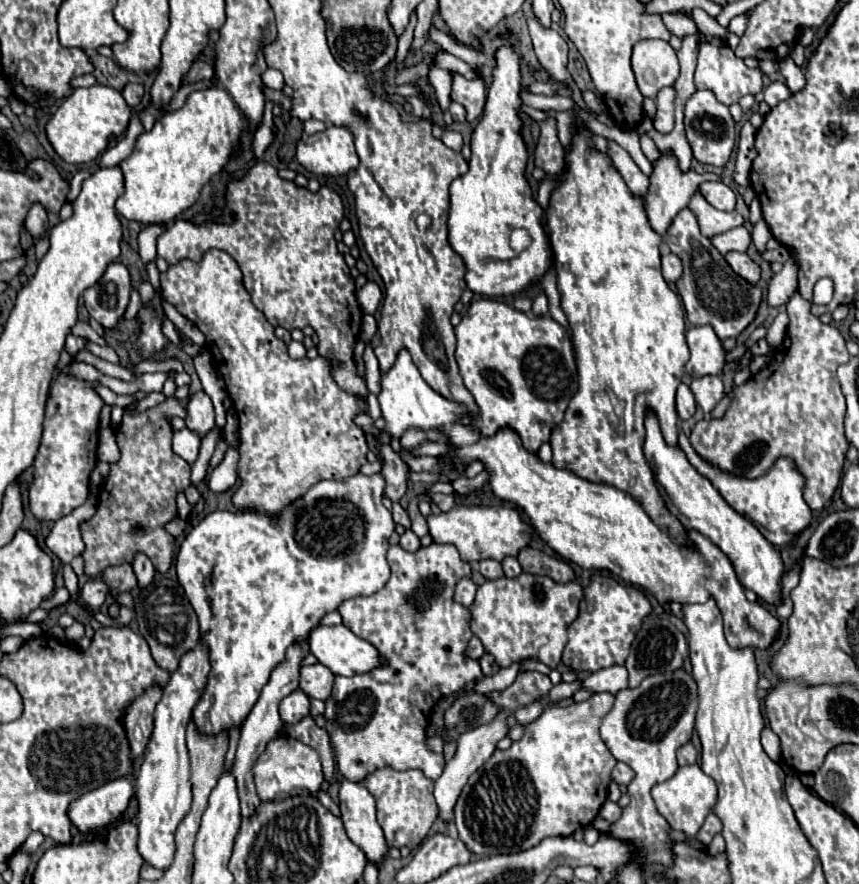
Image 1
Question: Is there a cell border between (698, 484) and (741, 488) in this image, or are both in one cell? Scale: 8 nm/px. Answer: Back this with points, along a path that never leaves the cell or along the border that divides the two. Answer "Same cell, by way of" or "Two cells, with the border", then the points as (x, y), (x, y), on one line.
Two cells, with the border (688, 459), (704, 477), (710, 479), (712, 485), (718, 489), (720, 495), (726, 500), (726, 503), (734, 511), (738, 511), (740, 515), (744, 516)

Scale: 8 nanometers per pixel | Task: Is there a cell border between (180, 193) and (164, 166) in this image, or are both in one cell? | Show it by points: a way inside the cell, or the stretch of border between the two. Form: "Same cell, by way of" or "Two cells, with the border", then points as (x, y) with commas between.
Same cell, by way of (178, 173)

